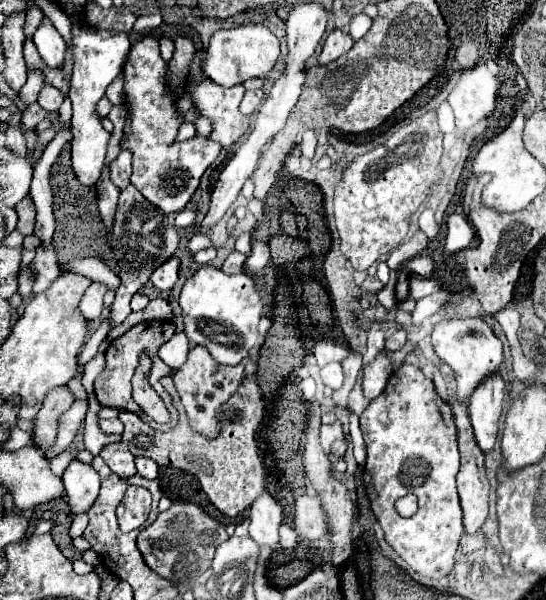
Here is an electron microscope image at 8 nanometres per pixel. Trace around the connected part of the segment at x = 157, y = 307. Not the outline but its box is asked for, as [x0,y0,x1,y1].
[108,297,174,341]

